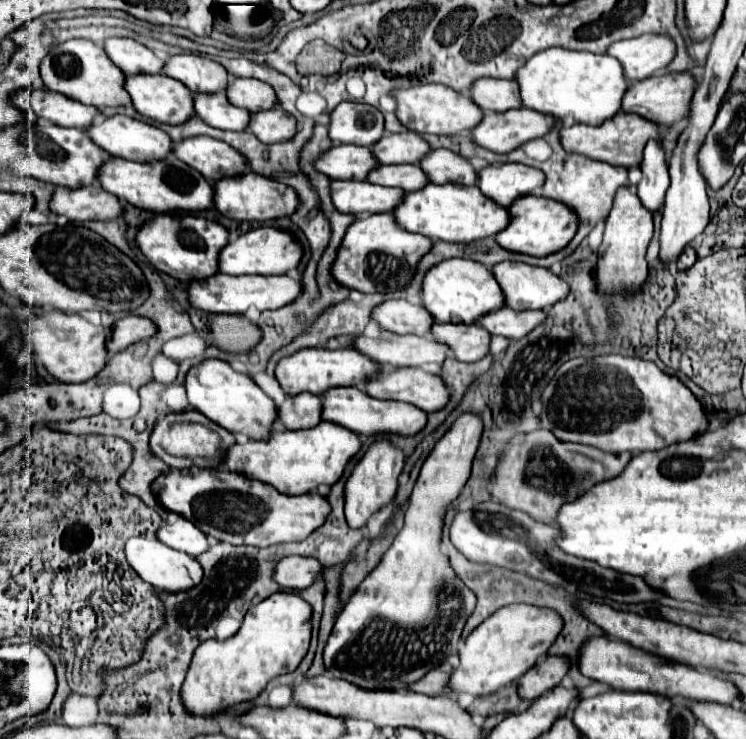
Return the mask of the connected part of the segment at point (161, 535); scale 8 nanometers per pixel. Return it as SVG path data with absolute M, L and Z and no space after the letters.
M178 515L172 519L164 519L156 537L164 545L178 549L178 551L184 551L192 557L196 557L208 549L206 535L198 527L194 527L194 523L182 521L182 517L178 517Z

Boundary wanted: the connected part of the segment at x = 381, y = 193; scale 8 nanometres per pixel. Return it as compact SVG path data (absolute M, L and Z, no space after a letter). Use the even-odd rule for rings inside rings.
M330 181L330 199L340 213L370 215L390 213L400 203L404 191L372 185L366 181Z

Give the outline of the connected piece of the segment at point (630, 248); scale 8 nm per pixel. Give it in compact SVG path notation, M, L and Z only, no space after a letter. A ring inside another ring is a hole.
M620 187L606 219L604 239L598 247L598 285L600 291L634 291L648 275L646 247L652 239L652 213L640 203L634 187Z

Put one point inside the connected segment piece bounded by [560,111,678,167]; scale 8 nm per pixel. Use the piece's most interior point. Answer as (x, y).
(619, 140)

